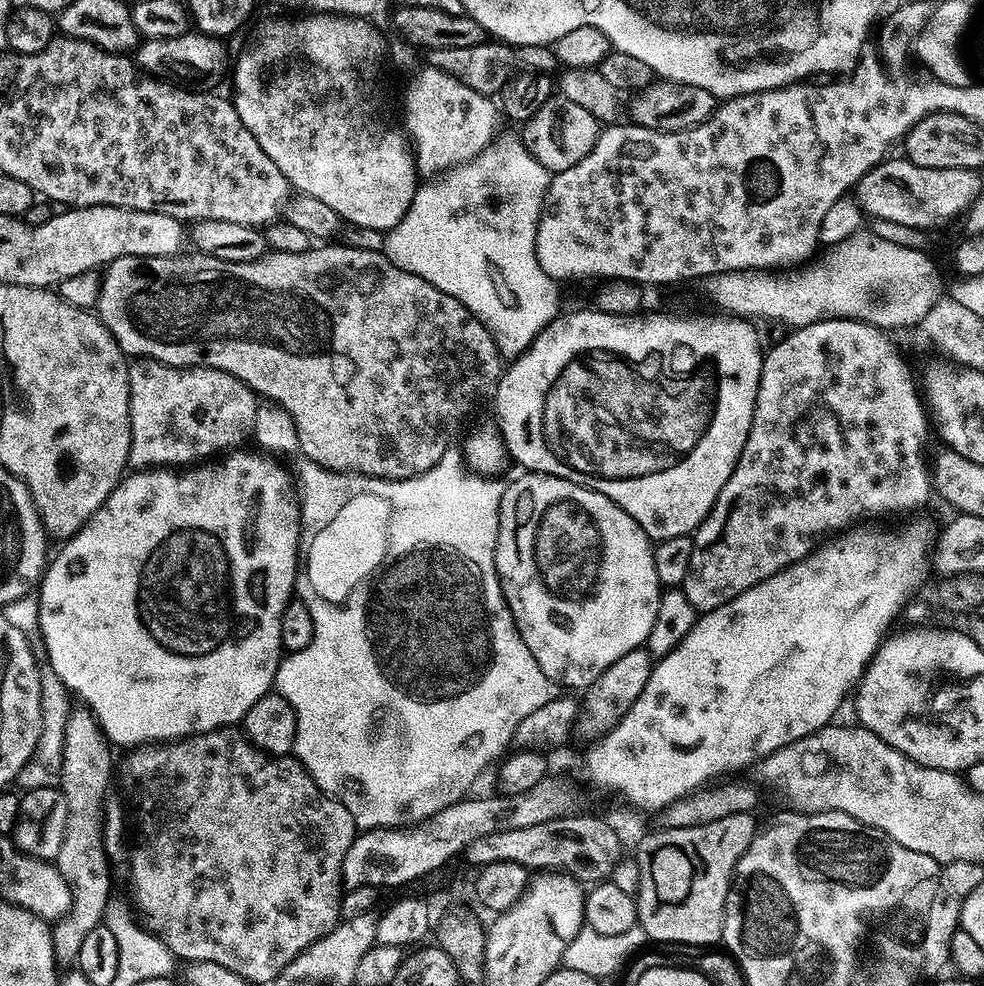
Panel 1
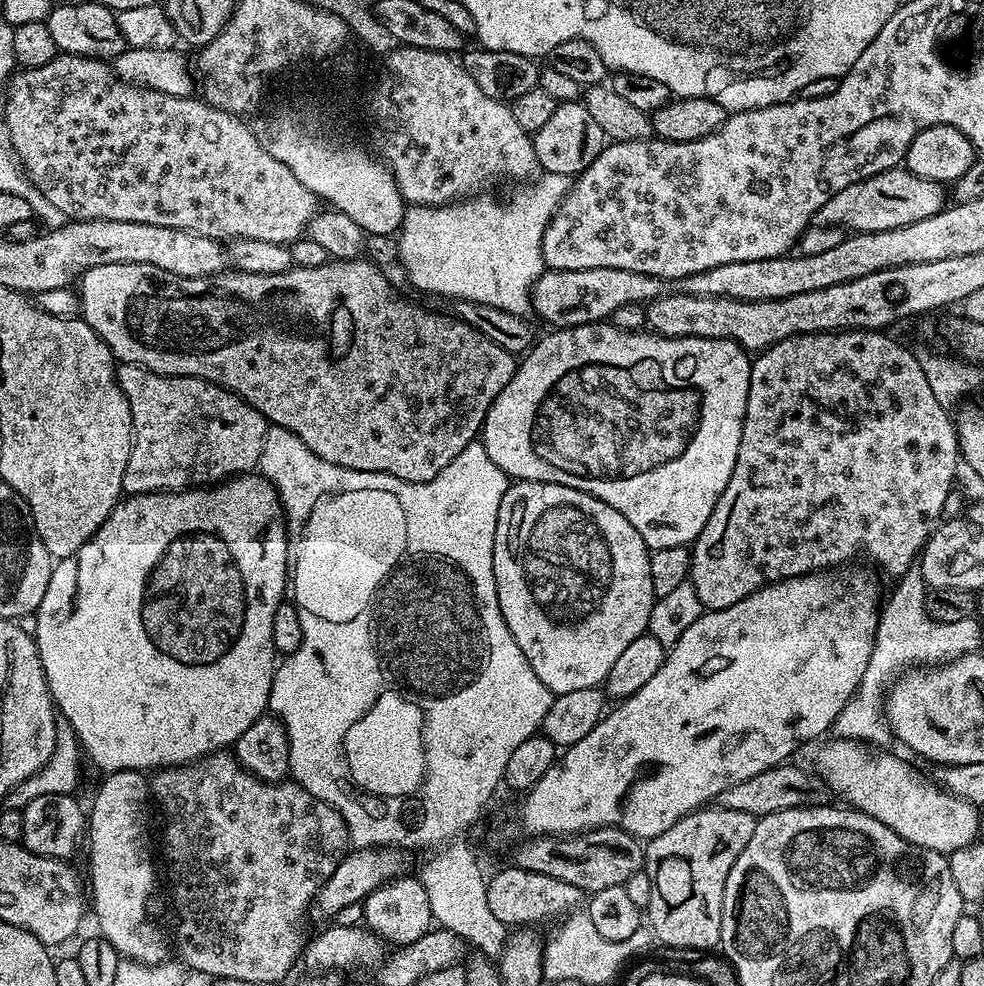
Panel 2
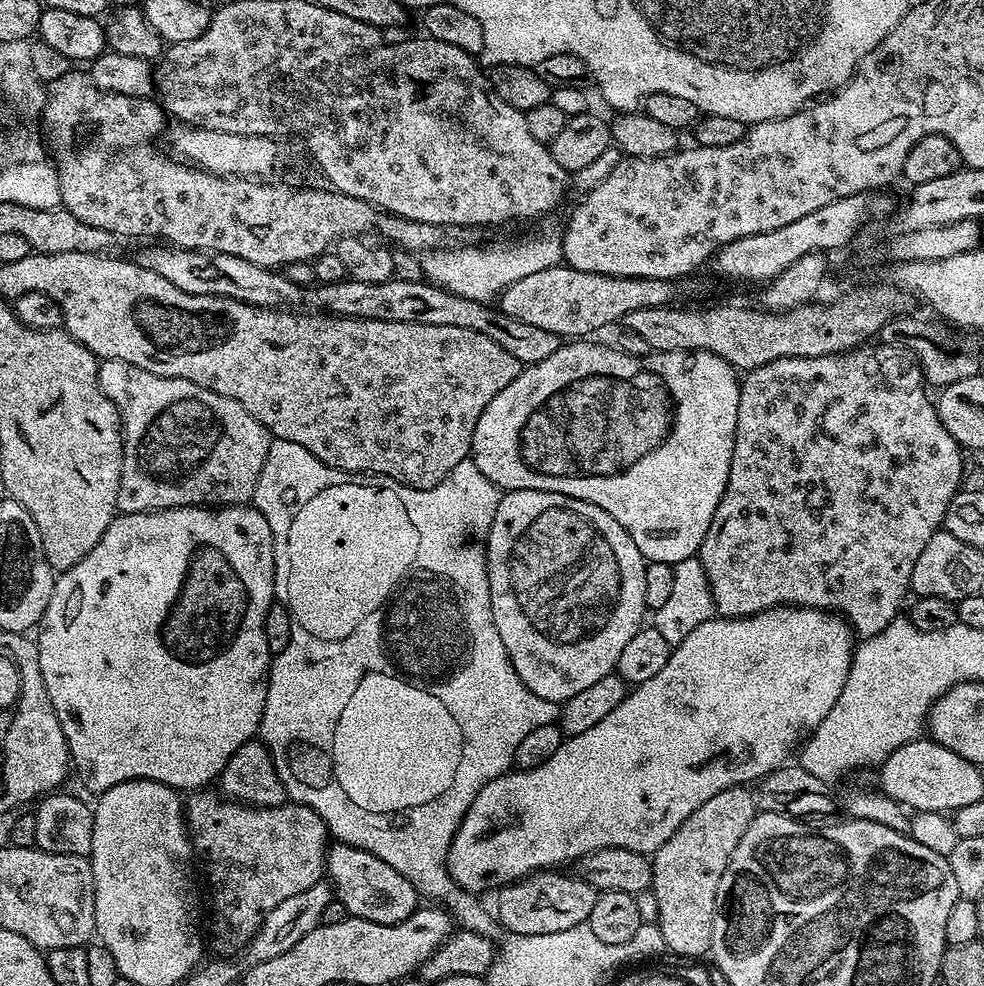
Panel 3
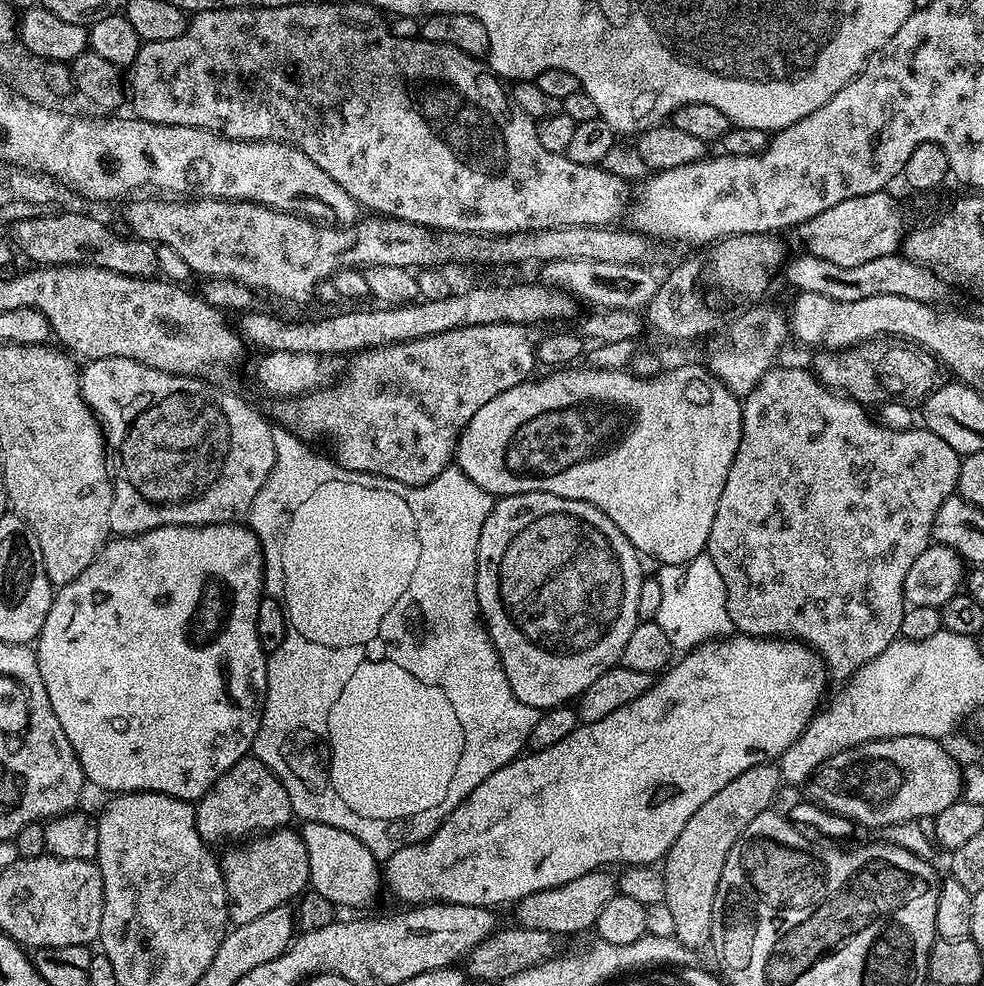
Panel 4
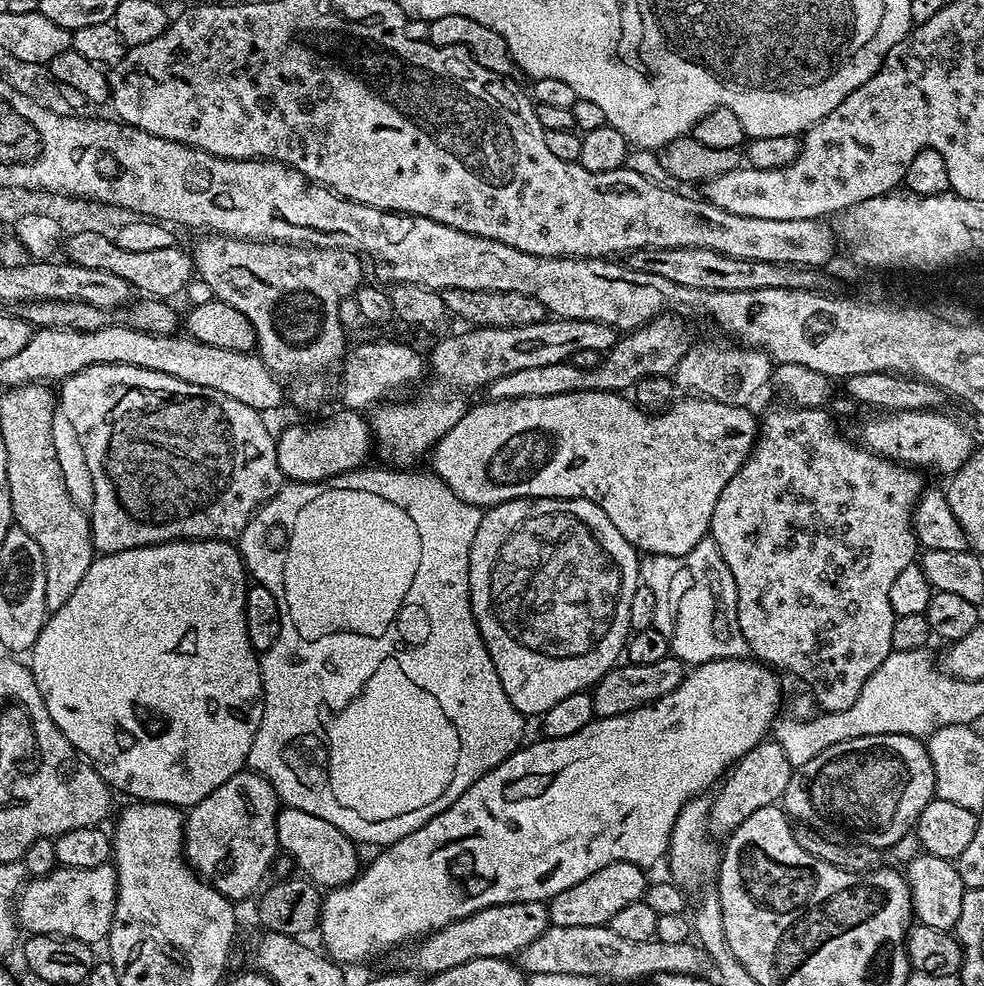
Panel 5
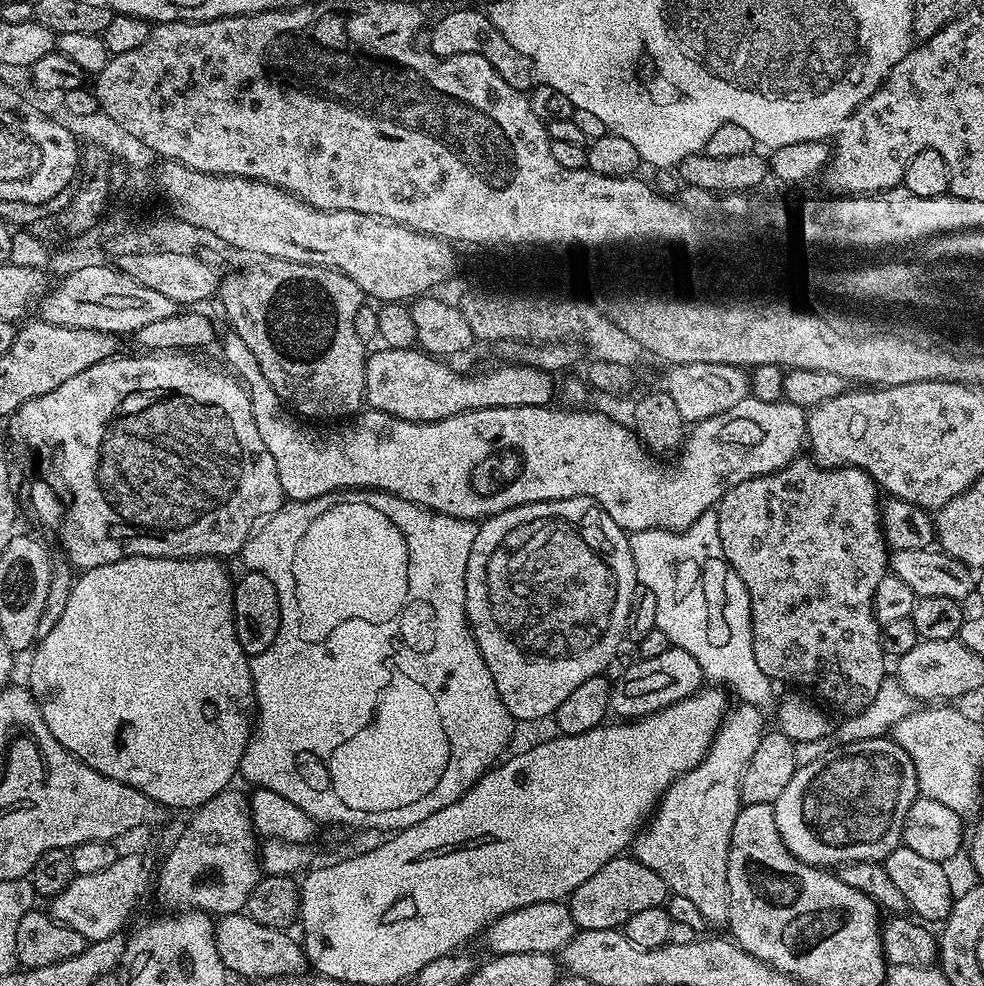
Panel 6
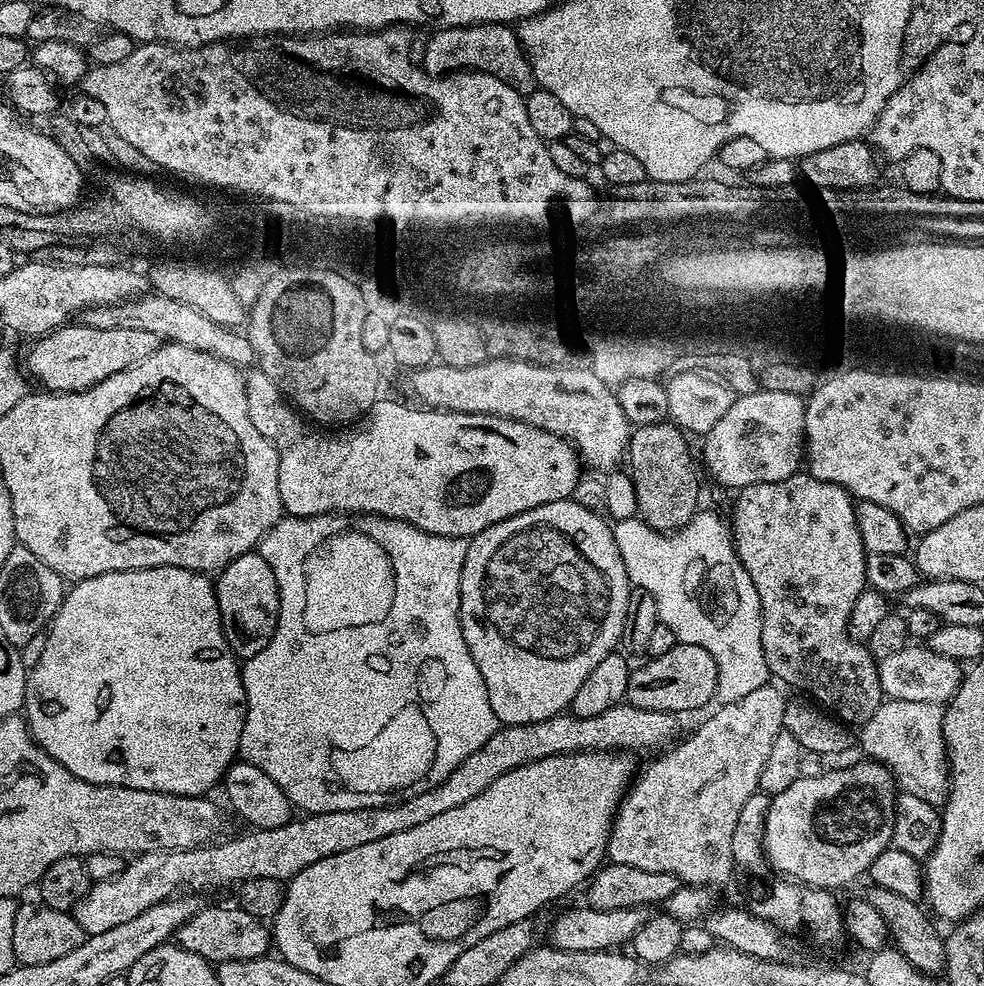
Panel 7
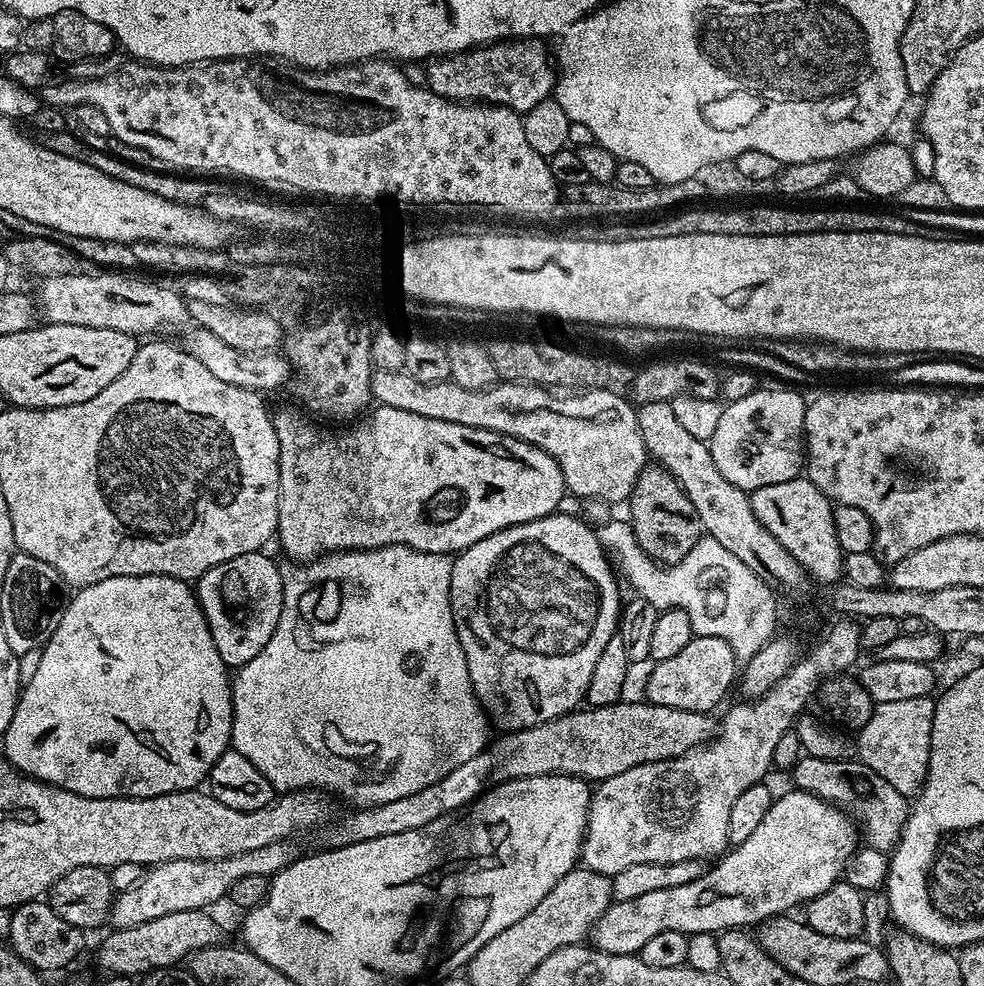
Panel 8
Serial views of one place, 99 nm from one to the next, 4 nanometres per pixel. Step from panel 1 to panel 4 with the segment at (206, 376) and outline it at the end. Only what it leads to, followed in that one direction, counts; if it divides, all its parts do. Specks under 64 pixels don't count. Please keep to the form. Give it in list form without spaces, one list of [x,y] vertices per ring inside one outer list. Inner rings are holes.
[[[102,358],[101,360],[87,361],[87,363],[83,365],[80,373],[80,393],[82,394],[82,398],[86,401],[86,403],[88,403],[92,413],[96,415],[96,419],[99,420],[100,427],[104,430],[104,439],[107,447],[111,449],[111,451],[113,448],[113,450],[120,455],[120,464],[113,463],[110,468],[110,479],[112,481],[112,501],[110,502],[110,522],[108,523],[108,526],[116,536],[137,536],[146,530],[154,530],[158,526],[178,526],[179,524],[193,524],[194,526],[202,526],[203,524],[231,524],[239,521],[241,517],[247,513],[248,508],[254,502],[254,498],[260,495],[260,491],[266,482],[266,478],[270,478],[270,470],[274,470],[274,458],[276,455],[274,454],[274,434],[272,433],[273,425],[269,423],[266,416],[266,421],[264,421],[263,414],[260,413],[258,409],[251,408],[251,406],[248,405],[242,397],[235,396],[235,394],[232,392],[223,392],[222,389],[215,388],[214,385],[208,383],[212,382],[205,382],[203,379],[195,376],[178,376],[175,372],[163,372],[162,370],[151,368],[142,362],[131,360],[130,358]]]

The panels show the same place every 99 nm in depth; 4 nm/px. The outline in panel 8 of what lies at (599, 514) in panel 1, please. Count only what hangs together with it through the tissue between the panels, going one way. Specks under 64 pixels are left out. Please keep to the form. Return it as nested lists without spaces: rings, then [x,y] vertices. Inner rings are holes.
[[[557,510],[551,516],[543,516],[534,522],[522,522],[518,526],[510,526],[490,534],[490,538],[482,538],[482,542],[474,542],[466,551],[459,553],[452,561],[452,577],[450,578],[450,606],[454,626],[458,630],[458,642],[462,642],[462,650],[466,654],[466,670],[470,670],[470,682],[478,702],[493,725],[496,724],[504,732],[517,732],[530,726],[538,726],[542,722],[550,722],[567,712],[575,712],[585,703],[590,678],[594,674],[594,665],[602,658],[602,650],[606,650],[606,642],[617,635],[622,599],[620,588],[616,585],[617,573],[609,553],[600,545],[600,537],[592,532],[576,516],[567,516],[564,510]]]

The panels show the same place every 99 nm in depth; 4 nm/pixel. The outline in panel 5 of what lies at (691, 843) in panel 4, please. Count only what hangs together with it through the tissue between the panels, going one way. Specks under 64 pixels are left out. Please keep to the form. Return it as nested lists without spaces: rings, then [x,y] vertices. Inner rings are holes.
[[[766,738],[754,750],[750,750],[745,756],[736,761],[734,767],[723,779],[720,794],[716,801],[710,804],[710,828],[713,833],[724,832],[730,834],[750,814],[762,810],[762,806],[780,804],[786,794],[786,786],[790,786],[790,778],[793,774],[793,766],[790,758],[786,758],[786,750],[777,744],[775,739]]]

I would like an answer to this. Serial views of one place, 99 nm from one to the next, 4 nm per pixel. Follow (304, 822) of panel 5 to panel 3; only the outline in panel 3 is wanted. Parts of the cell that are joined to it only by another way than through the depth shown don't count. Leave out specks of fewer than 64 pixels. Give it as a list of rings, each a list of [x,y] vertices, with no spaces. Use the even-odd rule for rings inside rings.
[[[336,842],[329,847],[326,876],[332,885],[335,899],[341,900],[346,906],[349,916],[357,916],[370,922],[397,924],[410,918],[410,914],[414,914],[422,904],[422,897],[416,887],[402,874],[398,874],[394,866],[349,844]]]

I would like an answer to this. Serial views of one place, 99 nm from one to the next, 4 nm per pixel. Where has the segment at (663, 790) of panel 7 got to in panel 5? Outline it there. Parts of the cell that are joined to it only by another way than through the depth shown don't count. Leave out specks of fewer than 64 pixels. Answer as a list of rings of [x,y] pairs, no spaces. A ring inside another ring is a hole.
[[[697,798],[688,803],[678,814],[678,822],[674,822],[674,830],[670,838],[670,846],[666,857],[668,864],[667,875],[673,884],[687,890],[689,893],[700,892],[700,901],[696,904],[694,915],[694,936],[701,948],[708,953],[708,959],[720,960],[724,968],[732,964],[732,952],[726,942],[726,929],[722,926],[722,906],[720,896],[716,893],[715,885],[720,870],[720,857],[718,848],[712,845],[710,837],[710,804],[707,799]]]

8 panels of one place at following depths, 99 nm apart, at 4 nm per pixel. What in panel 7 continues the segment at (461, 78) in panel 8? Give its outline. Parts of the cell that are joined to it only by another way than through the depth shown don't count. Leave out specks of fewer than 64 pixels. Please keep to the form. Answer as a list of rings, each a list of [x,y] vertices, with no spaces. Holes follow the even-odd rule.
[[[463,24],[457,28],[436,28],[424,44],[422,67],[431,76],[449,76],[452,72],[485,72],[510,86],[515,92],[533,91],[532,67],[519,35],[507,24]]]

